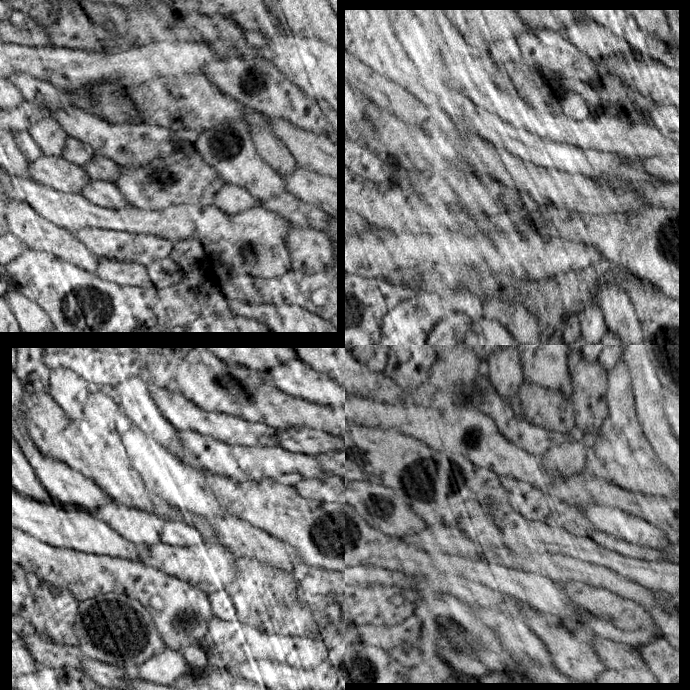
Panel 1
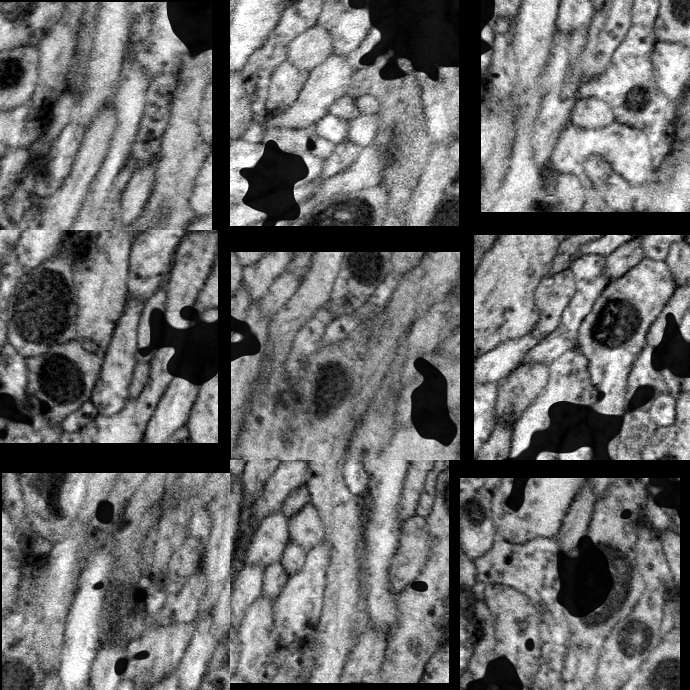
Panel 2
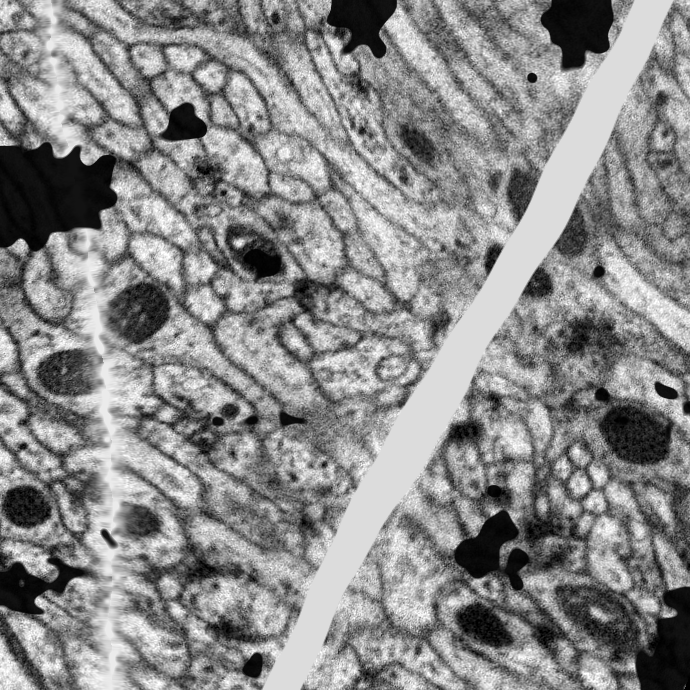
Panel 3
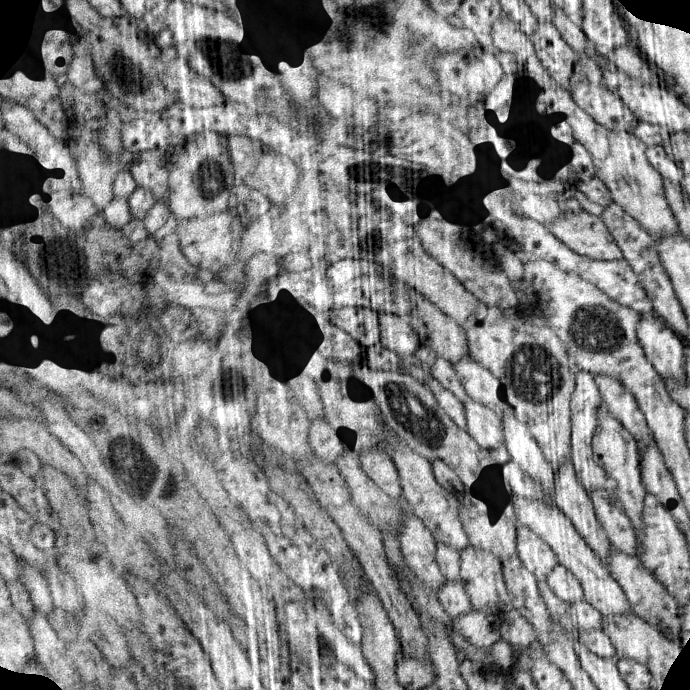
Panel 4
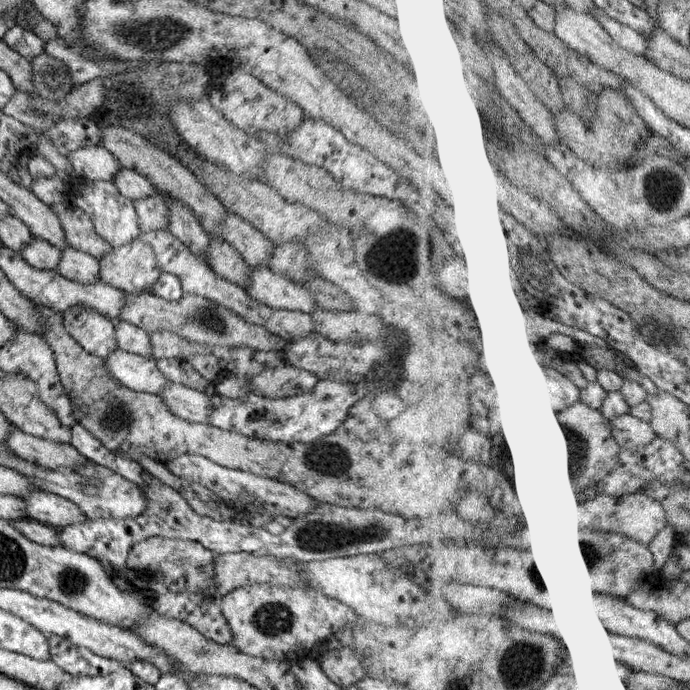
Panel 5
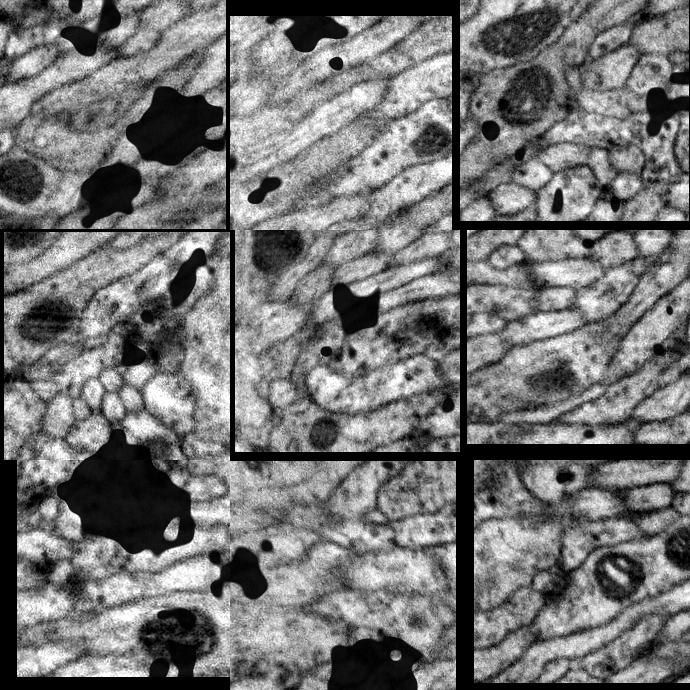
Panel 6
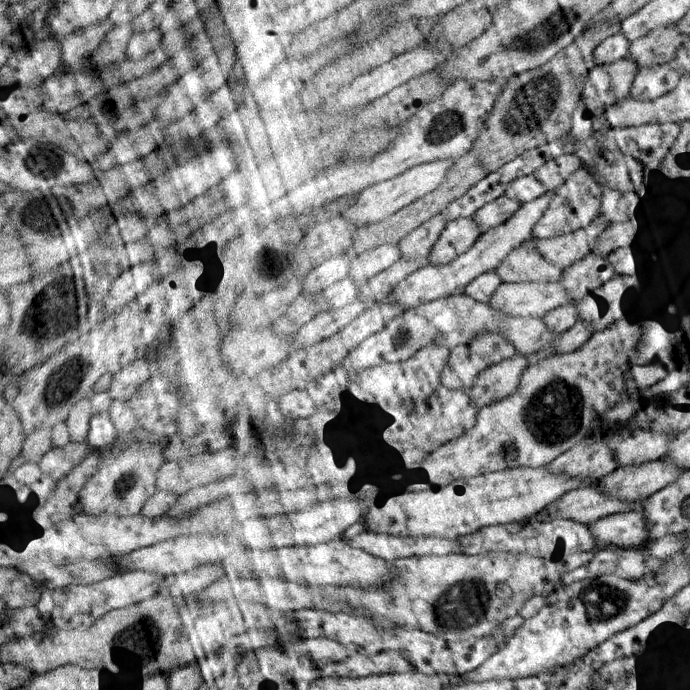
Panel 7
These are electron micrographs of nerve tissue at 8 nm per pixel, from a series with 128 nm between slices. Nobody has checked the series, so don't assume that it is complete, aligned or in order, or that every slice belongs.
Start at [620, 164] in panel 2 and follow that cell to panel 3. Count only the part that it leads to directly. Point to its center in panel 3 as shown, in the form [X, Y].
[348, 374]

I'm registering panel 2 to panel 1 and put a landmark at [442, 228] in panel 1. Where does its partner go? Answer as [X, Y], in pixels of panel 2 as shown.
[237, 452]

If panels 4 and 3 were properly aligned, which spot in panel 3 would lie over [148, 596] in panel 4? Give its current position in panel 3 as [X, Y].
[505, 57]

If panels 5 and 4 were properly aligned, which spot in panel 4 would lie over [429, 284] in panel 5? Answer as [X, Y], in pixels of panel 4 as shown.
[215, 350]

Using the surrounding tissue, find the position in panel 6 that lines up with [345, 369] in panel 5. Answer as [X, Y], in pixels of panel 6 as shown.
[305, 348]

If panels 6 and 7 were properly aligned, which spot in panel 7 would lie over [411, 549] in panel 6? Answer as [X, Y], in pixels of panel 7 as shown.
[407, 560]

